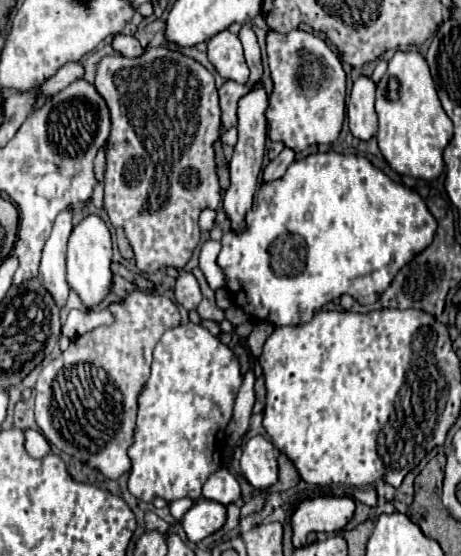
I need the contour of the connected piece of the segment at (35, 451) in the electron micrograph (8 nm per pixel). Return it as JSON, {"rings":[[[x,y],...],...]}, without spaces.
{"rings":[[[24,430],[24,434],[26,434],[26,450],[28,450],[30,456],[42,458],[42,456],[50,454],[50,444],[46,442],[46,438],[40,432]]]}

